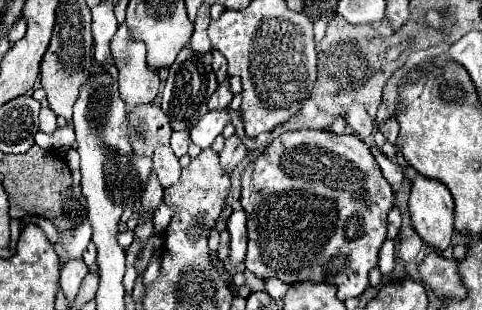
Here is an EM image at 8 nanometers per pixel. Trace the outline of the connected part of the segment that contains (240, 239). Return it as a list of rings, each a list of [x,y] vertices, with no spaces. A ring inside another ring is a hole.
[[[235,210],[227,222],[227,230],[231,234],[229,258],[231,258],[235,268],[239,268],[241,262],[245,260],[245,248],[247,248],[247,226],[245,226],[245,222],[247,222],[247,214],[243,210]]]

